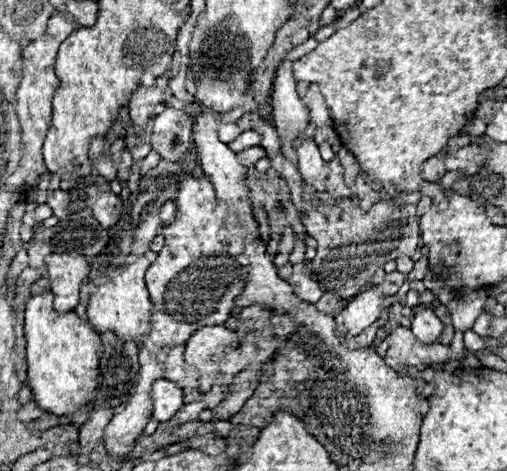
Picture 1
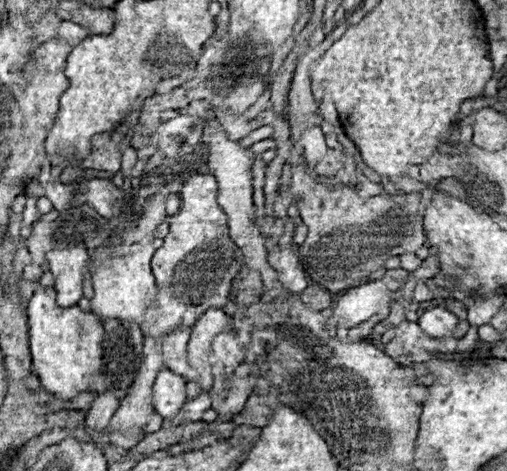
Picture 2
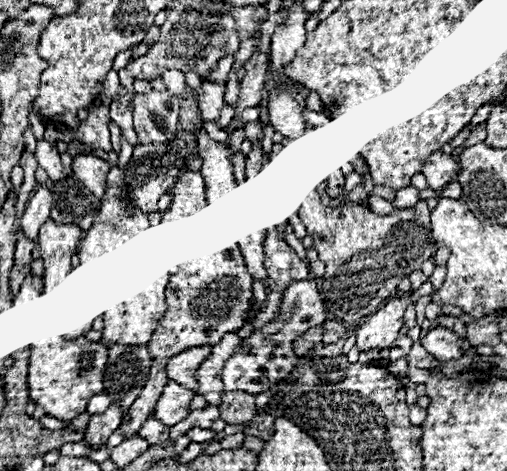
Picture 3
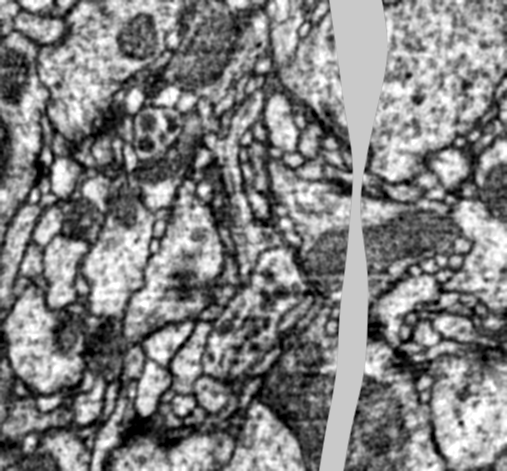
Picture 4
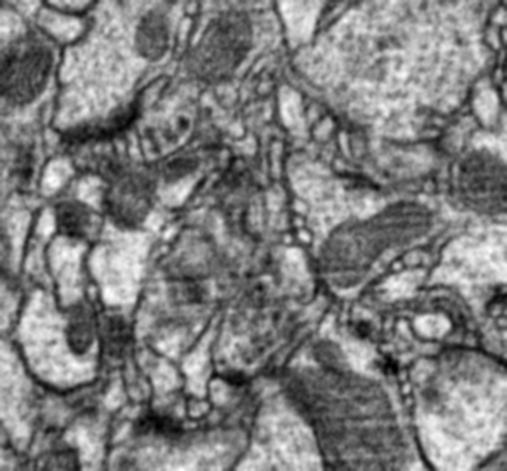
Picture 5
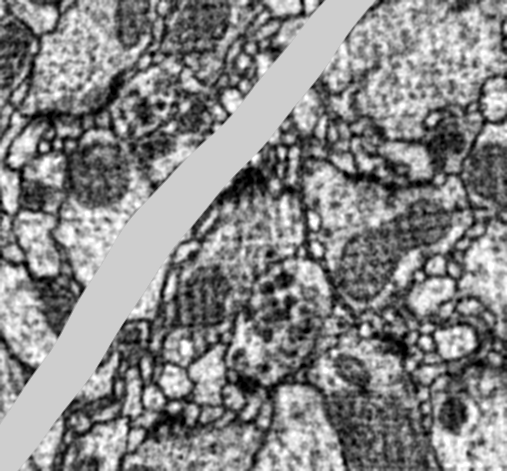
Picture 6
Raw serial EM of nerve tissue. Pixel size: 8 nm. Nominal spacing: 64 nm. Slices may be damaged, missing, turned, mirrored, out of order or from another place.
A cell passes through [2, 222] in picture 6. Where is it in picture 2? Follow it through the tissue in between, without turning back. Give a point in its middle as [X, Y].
[35, 270]

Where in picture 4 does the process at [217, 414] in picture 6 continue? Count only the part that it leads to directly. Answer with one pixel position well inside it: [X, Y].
[183, 406]

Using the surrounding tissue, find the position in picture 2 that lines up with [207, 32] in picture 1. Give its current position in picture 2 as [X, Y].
[231, 45]

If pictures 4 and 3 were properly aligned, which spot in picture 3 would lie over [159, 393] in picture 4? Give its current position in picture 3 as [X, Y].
[178, 404]

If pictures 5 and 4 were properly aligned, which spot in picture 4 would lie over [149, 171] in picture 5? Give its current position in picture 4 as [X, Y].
[141, 169]

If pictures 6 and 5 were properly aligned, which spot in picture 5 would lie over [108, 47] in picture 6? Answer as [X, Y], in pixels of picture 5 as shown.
[132, 61]

